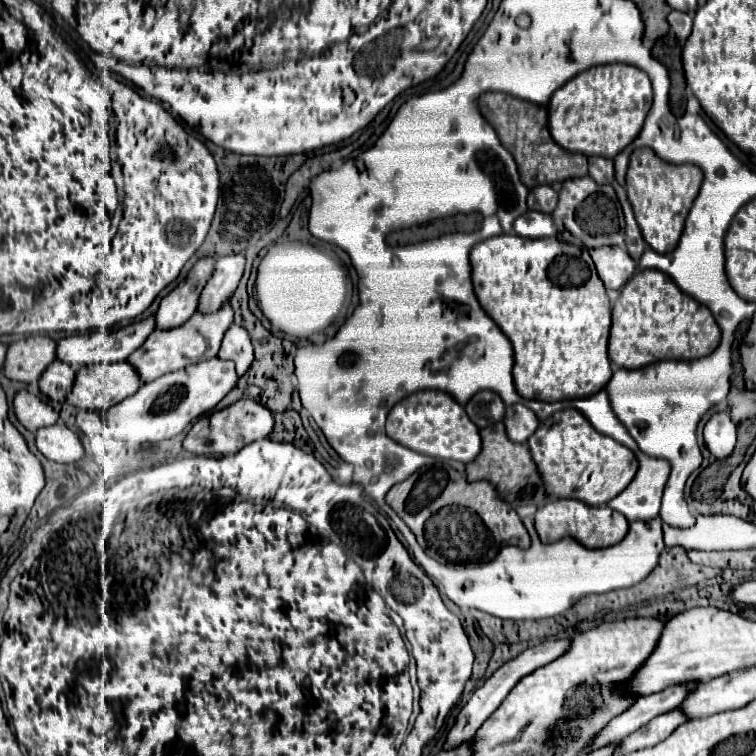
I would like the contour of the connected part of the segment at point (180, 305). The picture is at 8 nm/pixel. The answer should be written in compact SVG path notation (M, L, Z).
M214 256L200 258L188 272L188 276L170 294L162 298L160 308L156 312L158 328L176 328L192 316L192 312L198 308L198 300L204 286L212 278L214 264L216 264Z

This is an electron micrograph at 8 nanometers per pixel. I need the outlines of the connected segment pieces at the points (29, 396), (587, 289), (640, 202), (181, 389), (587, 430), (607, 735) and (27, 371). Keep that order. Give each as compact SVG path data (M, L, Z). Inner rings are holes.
M20 390L14 398L14 412L18 420L28 428L28 430L38 430L42 426L56 424L60 420L58 412L48 406L44 400L40 400L36 394L28 390Z
M500 234L476 244L470 252L470 262L474 292L482 308L512 342L512 374L520 396L542 402L588 398L608 384L612 376L608 358L610 302L586 248L566 244L556 236L532 240L518 234Z
M638 148L632 152L626 174L628 200L634 208L642 236L652 250L666 254L678 246L686 216L700 192L702 178L702 170L694 164L668 164L650 148Z
M202 360L144 384L136 394L106 410L106 422L114 436L126 442L144 444L168 440L178 436L192 420L210 412L236 386L236 380L238 374L230 360Z
M562 410L552 414L528 440L532 458L540 468L540 476L552 498L576 498L584 504L608 504L634 478L638 460L626 446L600 434L578 410Z
M684 684L684 688L666 688L664 692L638 698L630 708L626 708L622 714L614 716L594 736L594 740L584 748L584 754L590 754L604 746L618 744L620 740L624 740L624 736L628 736L630 732L636 732L640 726L648 724L652 718L656 718L664 712L670 712L672 708L676 708L676 704L680 704L680 696L684 696L684 692L688 692L688 688L692 688L692 684Z
M28 336L8 348L4 374L12 380L32 384L56 360L56 340L50 336Z

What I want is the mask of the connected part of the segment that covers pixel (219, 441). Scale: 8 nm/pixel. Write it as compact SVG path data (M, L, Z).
M238 400L198 420L188 432L188 436L184 438L184 450L192 454L206 454L206 456L228 456L228 454L236 454L240 448L256 440L268 438L272 430L274 430L274 416L266 406L254 400Z

